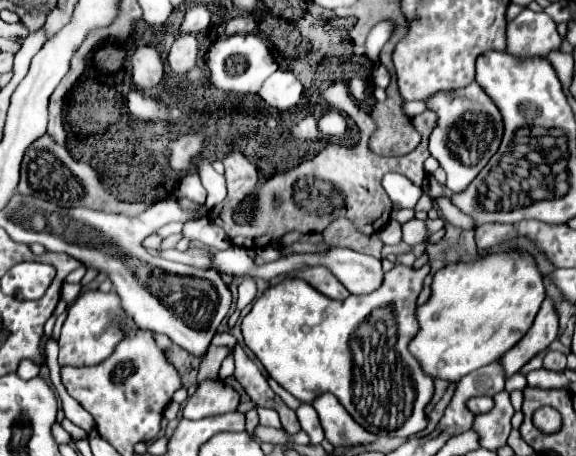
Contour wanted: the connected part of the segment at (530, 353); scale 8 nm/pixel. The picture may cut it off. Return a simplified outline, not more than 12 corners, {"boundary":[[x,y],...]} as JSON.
{"boundary":[[547,297],[529,335],[501,357],[507,375],[517,373],[559,333],[559,315]]}

